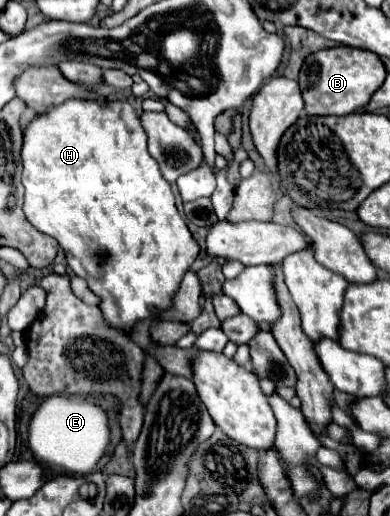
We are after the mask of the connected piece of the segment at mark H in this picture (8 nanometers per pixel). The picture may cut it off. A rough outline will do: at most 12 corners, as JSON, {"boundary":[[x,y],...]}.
{"boundary":[[128,103],[24,129],[24,213],[128,335],[200,247]]}

